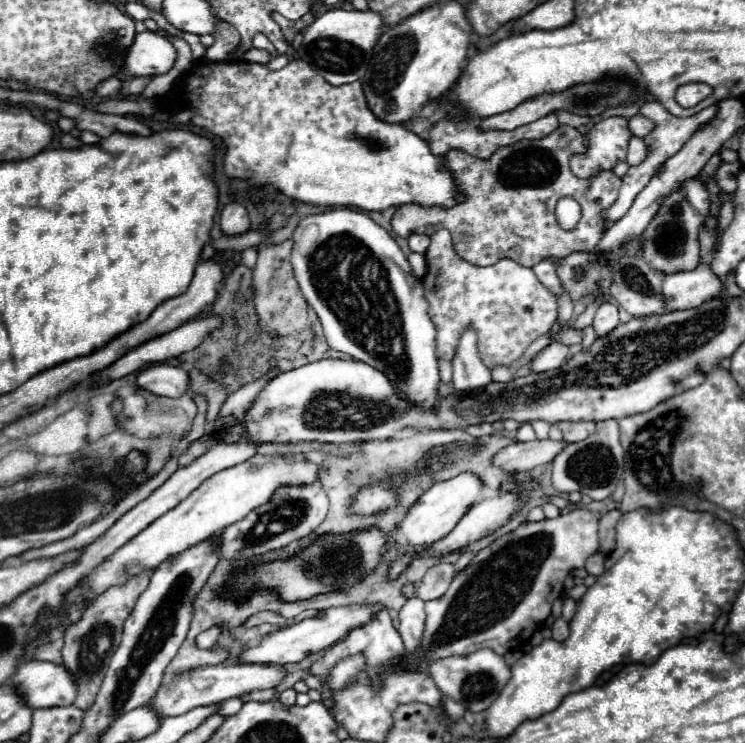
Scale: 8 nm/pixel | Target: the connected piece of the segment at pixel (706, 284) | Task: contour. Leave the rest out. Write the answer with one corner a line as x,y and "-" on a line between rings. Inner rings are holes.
700,263
694,271
680,271
666,275
662,293
664,293
664,307
668,311
676,309
694,309
700,307
704,301
710,301
720,295
722,283
712,273
708,263

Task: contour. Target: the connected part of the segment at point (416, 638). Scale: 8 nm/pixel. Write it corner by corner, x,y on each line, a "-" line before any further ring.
410,597
400,609
398,621
400,621
398,633
404,641
406,651
414,651
422,641
422,631
424,631
424,621
426,621
424,601
420,597

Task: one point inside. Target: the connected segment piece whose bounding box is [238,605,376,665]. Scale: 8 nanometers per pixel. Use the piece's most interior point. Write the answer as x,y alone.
289,645

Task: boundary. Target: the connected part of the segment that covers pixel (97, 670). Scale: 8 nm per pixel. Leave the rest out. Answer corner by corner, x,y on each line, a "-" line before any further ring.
140,573
140,577
132,577
132,581
128,581
128,585
116,585
116,589
108,589
108,593
104,593
104,597
96,597
96,601
92,601
92,605
88,605
88,609
84,611
80,621
66,631
64,667
72,673
72,677
76,681
78,695
76,695
74,705
78,709
86,711
94,703
100,683
104,679
106,667
110,663
110,657
112,657
116,645
120,645
122,625
124,625
130,609
134,607
138,595
148,587
148,581
150,581
150,573

